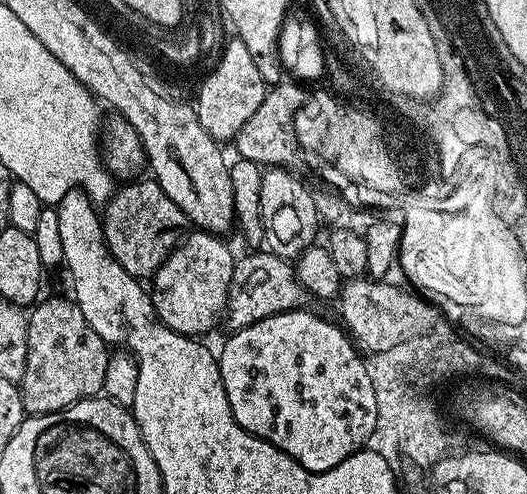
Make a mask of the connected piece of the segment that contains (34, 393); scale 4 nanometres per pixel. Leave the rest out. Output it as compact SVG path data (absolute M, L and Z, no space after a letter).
M73 299L46 300L33 305L29 313L28 362L20 382L22 411L31 416L59 412L90 396L97 396L104 386L104 370L108 366L108 346L88 326Z

